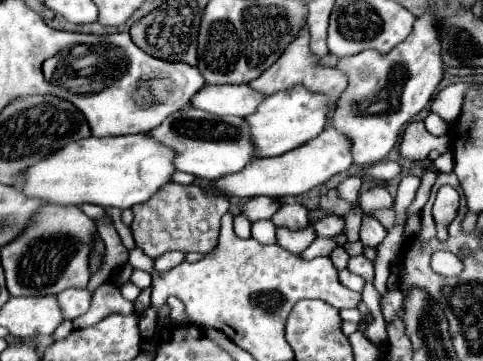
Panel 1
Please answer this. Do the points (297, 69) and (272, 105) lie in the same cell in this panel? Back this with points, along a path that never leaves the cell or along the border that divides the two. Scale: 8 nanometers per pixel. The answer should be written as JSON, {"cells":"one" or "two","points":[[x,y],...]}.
{"cells":"two","points":[[266,97],[301,85],[309,92],[325,93],[328,96],[328,103],[330,105]]}

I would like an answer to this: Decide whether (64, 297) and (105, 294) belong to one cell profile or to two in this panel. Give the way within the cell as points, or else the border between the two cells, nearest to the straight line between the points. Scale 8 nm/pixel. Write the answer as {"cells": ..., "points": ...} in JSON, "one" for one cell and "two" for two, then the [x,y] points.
{"cells":"two","points":[[72,321],[89,310],[94,292]]}

